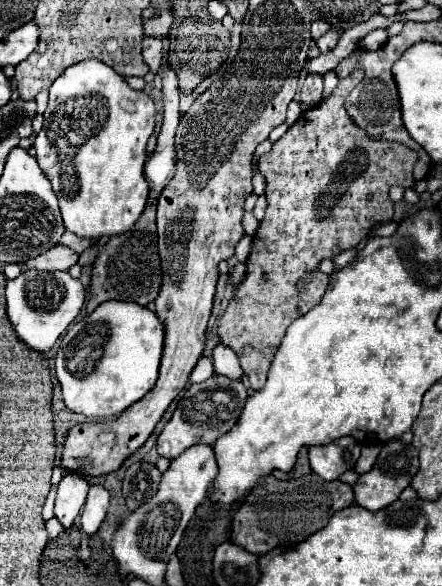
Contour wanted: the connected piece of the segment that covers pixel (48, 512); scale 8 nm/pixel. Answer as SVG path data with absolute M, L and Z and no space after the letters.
M52 486L50 492L45 500L45 504L42 511L42 516L45 521L54 517L54 503L56 499L57 487Z

